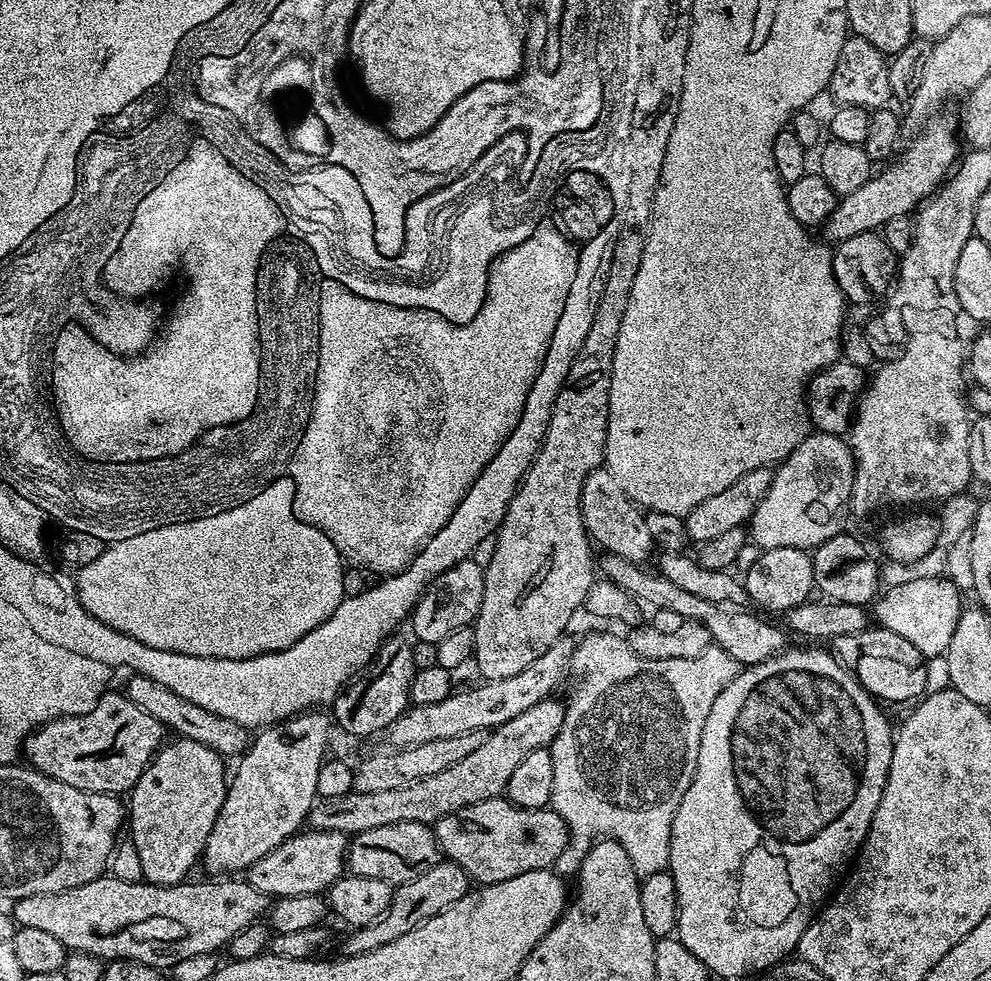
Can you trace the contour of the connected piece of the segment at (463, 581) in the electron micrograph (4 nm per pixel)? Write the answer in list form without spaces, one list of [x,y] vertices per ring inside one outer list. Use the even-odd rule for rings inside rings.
[[[467,559],[451,567],[426,588],[411,611],[413,637],[437,645],[452,631],[473,623],[480,611],[481,594],[484,592],[483,569]]]

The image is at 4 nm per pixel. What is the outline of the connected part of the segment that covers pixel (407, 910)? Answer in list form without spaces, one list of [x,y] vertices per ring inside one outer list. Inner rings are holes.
[[[451,862],[435,864],[430,870],[418,874],[418,878],[410,878],[405,884],[395,885],[392,901],[388,909],[381,911],[374,922],[364,924],[361,928],[352,928],[349,936],[344,940],[345,956],[357,956],[370,950],[378,950],[386,942],[392,942],[402,934],[414,930],[425,920],[434,918],[438,913],[444,912],[454,902],[458,902],[470,890],[470,877],[462,870],[462,866]]]

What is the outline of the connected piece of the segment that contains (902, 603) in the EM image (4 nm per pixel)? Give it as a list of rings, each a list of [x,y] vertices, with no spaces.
[[[943,575],[915,578],[914,581],[903,582],[902,585],[885,587],[879,593],[875,601],[877,604],[874,620],[879,627],[892,630],[906,638],[912,645],[914,653],[922,654],[924,658],[943,656],[952,631],[956,628],[958,615],[956,596],[958,596],[956,585]]]

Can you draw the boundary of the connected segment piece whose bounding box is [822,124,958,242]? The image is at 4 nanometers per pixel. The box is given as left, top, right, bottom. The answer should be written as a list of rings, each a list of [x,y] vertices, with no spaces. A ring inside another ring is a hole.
[[[932,124],[925,132],[918,133],[889,168],[881,172],[879,169],[837,203],[823,225],[823,239],[841,242],[859,232],[880,230],[888,219],[908,216],[913,210],[919,209],[945,183],[950,172],[948,167],[956,160],[958,136],[953,129],[952,132],[944,124]]]

